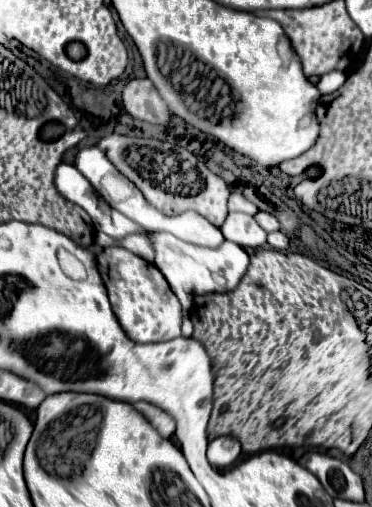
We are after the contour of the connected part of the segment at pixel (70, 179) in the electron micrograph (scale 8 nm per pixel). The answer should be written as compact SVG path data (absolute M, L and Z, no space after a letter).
M59 164L55 170L55 186L59 194L77 206L81 206L93 220L93 226L107 236L119 240L127 234L143 232L141 226L137 226L133 220L121 216L117 210L113 210L95 190L93 186L83 178L83 174L73 168L71 164Z

